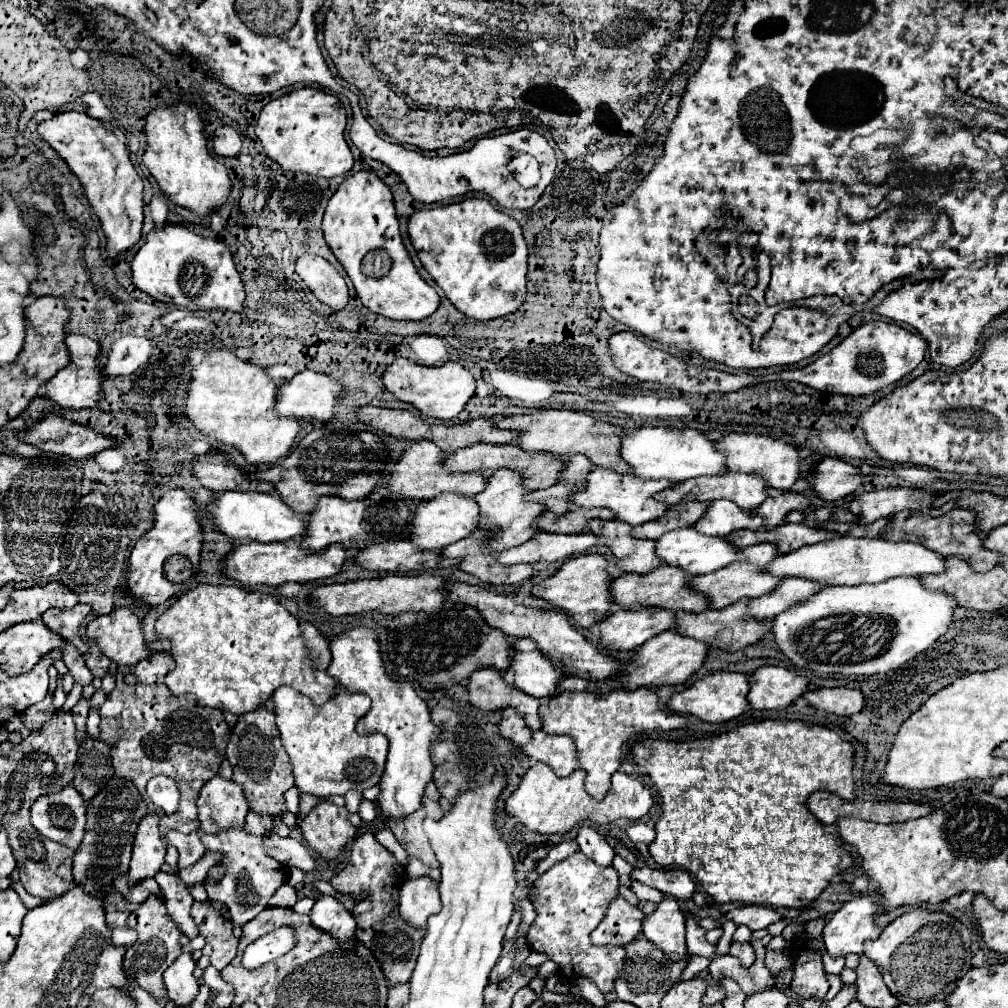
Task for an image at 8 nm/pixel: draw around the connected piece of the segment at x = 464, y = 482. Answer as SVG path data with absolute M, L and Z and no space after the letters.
M423 442L423 444L413 444L411 448L405 450L403 458L395 466L393 474L389 476L389 488L403 498L413 498L413 500L429 500L431 496L437 496L441 492L457 492L463 496L475 496L485 490L487 486L487 476L483 472L449 472L445 468L445 452L437 448L435 442Z

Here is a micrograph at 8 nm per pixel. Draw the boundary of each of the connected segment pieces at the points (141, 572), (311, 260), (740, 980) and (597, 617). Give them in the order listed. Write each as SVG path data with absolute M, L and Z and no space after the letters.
M167 490L153 510L155 524L135 542L127 572L129 592L149 606L163 604L167 598L191 588L191 582L199 572L199 554L203 546L203 532L197 516L197 506L187 490Z
M307 252L301 258L297 258L295 272L323 304L331 306L333 310L341 310L347 304L347 284L343 276L333 268L333 264L329 264L325 258Z
M717 956L711 960L709 964L709 974L713 976L713 980L719 984L723 978L733 978L745 994L753 994L755 992L755 982L749 976L749 970L735 958L735 956Z
M579 554L569 558L555 576L543 580L533 588L533 594L539 598L545 598L551 602L553 608L565 610L569 616L573 616L575 626L579 628L591 628L593 624L599 624L607 618L607 614L615 608L613 596L611 596L611 582L613 578L607 572L607 558L603 554Z

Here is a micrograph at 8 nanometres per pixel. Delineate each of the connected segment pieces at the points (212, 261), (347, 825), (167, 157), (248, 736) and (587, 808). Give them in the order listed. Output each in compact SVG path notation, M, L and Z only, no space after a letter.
M183 224L153 228L147 234L147 242L135 254L131 270L133 284L159 302L175 304L187 310L243 310L245 290L227 244L223 240L203 238Z
M327 800L319 802L299 824L305 842L323 858L331 860L355 838L357 828L349 822L349 812Z
M169 104L169 106L157 106L153 108L147 118L145 118L145 136L147 136L147 148L143 152L143 164L149 168L149 172L153 174L153 178L157 180L157 184L161 186L161 190L165 192L165 196L179 204L185 206L189 210L193 210L199 216L207 216L211 210L215 210L217 206L221 206L227 200L229 188L231 188L231 180L227 176L225 166L219 162L219 158L215 158L209 148L207 148L207 136L203 132L205 124L199 116L199 110L195 104Z
M271 698L255 712L239 716L227 744L227 760L233 766L233 780L243 786L251 810L269 816L281 816L285 812L283 792L289 790L295 782L289 756L285 754L279 740L279 730L275 726L275 704Z
M537 762L523 776L517 790L507 798L505 810L517 816L529 830L541 832L541 834L563 834L583 820L591 820L595 824L615 822L619 818L637 820L649 812L653 798L641 782L637 782L633 776L625 772L615 772L611 782L613 784L605 800L593 800L587 794L587 790L583 788L583 770L581 768L565 778L559 778L547 764Z

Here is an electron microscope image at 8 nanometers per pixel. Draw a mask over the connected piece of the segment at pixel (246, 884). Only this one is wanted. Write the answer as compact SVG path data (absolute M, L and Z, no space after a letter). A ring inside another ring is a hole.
M201 828L197 830L197 834L201 836L201 842L205 844L207 850L223 850L223 858L219 862L219 866L225 870L223 878L217 882L203 882L209 898L217 898L219 902L223 902L231 914L231 920L235 926L243 926L249 920L253 920L263 908L267 908L269 898L275 894L275 890L279 886L285 884L285 866L281 862L277 862L275 858L267 856L263 850L263 836L251 834L245 828L229 828L229 830L221 830L215 834L207 834Z

